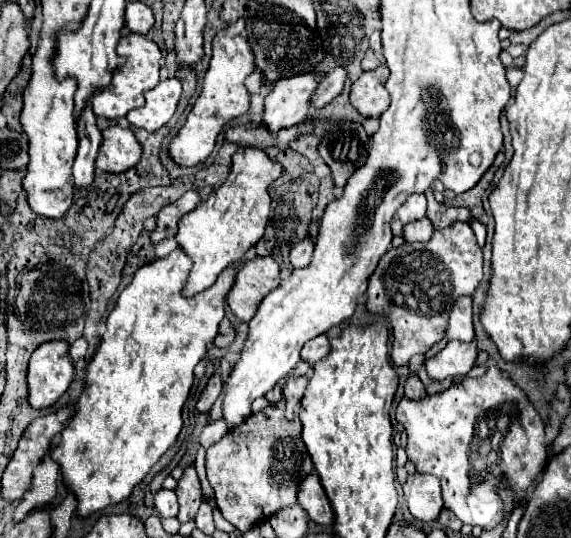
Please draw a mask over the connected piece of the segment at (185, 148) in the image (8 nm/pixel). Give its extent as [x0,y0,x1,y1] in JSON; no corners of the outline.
[169,18,255,166]

